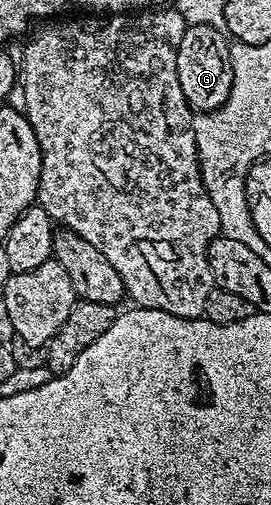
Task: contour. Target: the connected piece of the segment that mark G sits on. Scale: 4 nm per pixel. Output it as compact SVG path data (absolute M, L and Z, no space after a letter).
M192 22L185 29L181 37L181 45L177 45L175 52L177 53L177 81L181 81L181 93L185 93L185 101L192 112L210 113L222 107L233 85L228 36L222 30L207 24Z

